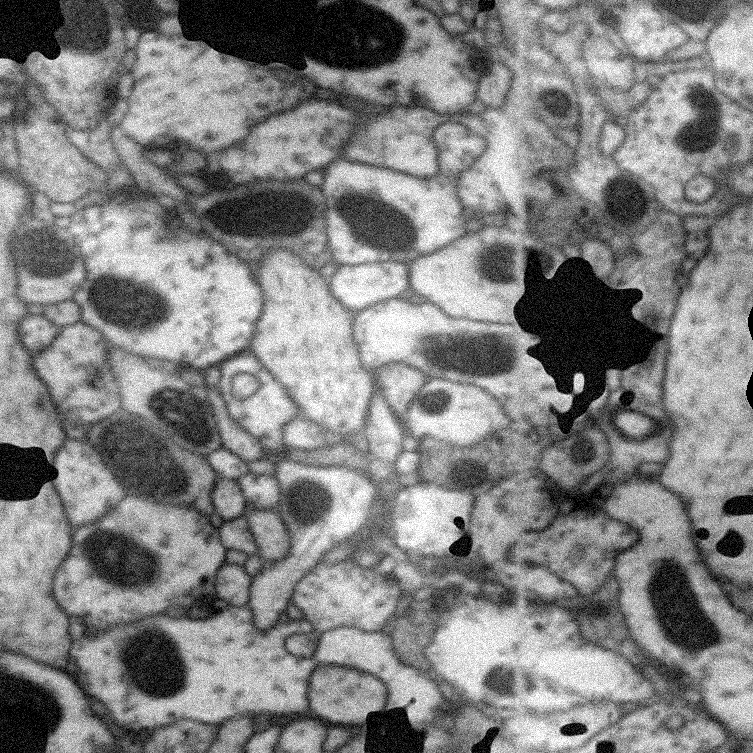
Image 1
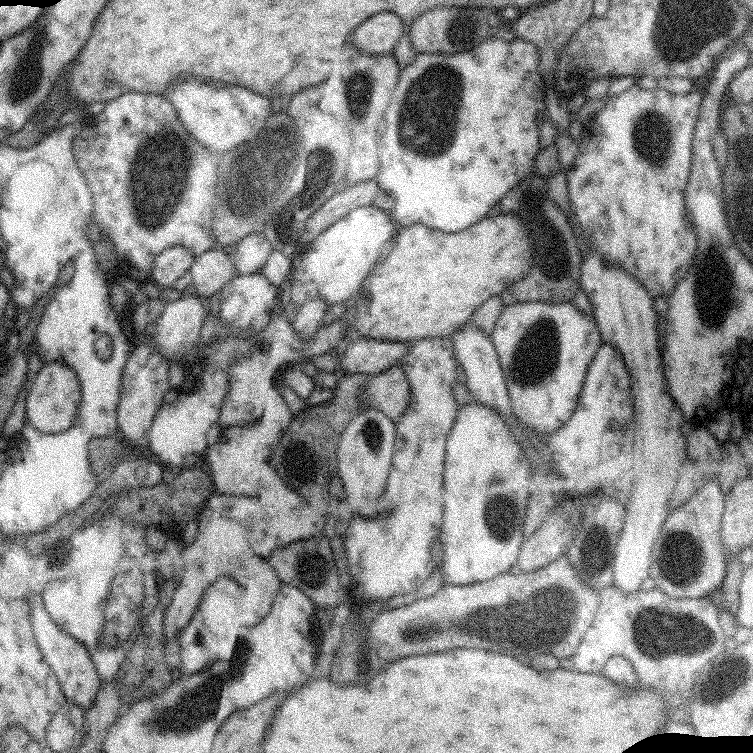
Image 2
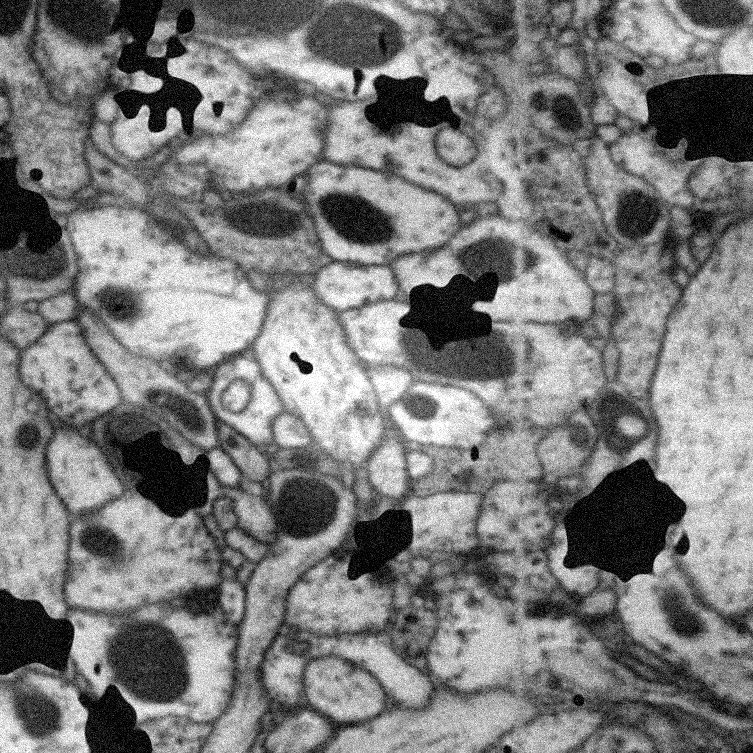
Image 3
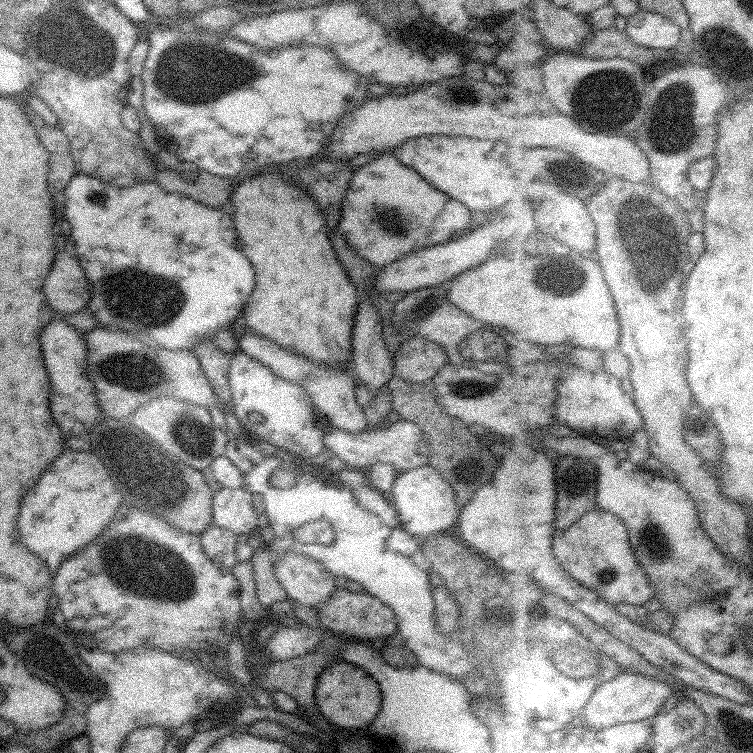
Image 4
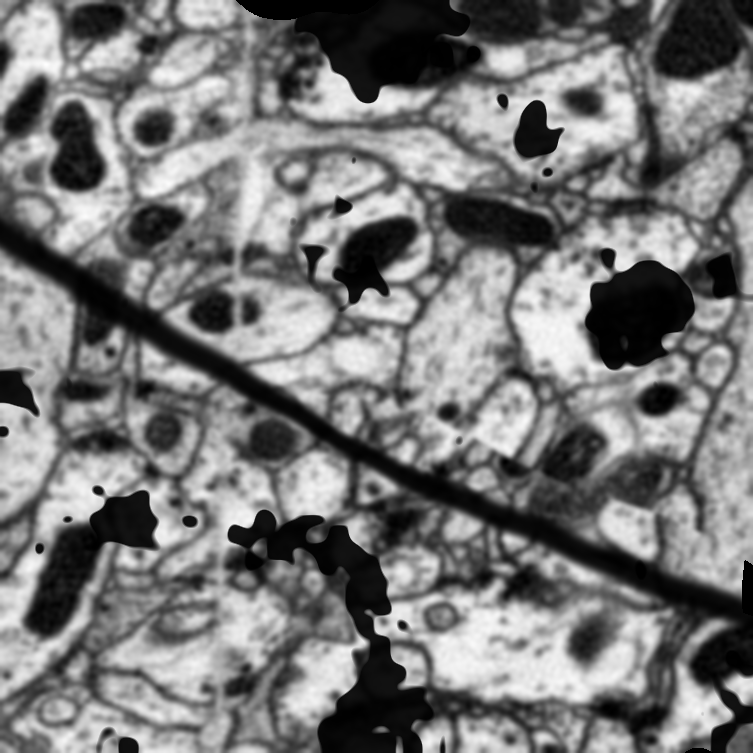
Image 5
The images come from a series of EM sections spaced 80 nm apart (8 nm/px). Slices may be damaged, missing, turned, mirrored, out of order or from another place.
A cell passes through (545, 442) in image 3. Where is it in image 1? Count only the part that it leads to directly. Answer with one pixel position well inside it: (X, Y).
(570, 462)

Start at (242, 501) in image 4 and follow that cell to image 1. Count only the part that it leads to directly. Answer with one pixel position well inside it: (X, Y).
(234, 534)

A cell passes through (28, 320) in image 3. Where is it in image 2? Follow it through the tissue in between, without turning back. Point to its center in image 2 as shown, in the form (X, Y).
(378, 35)

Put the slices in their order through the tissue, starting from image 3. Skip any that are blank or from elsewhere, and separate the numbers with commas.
3, 1, 5, 2, 4

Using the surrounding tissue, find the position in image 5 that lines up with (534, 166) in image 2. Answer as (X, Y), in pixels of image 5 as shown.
(566, 219)

